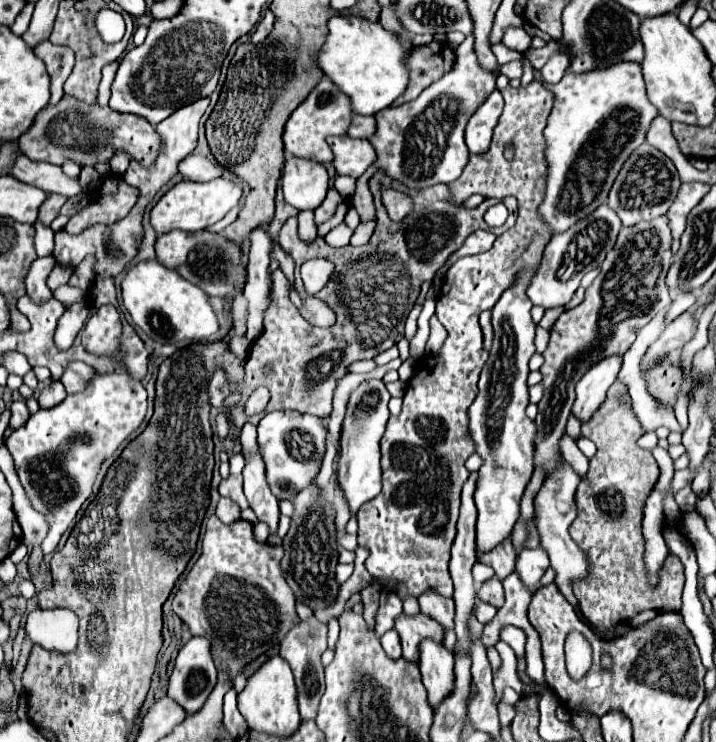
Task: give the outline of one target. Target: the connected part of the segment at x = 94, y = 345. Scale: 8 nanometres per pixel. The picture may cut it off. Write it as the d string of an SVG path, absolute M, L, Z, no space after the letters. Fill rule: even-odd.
M101 306L87 320L81 340L89 352L99 354L99 356L107 356L117 350L119 334L121 334L119 312L113 306Z

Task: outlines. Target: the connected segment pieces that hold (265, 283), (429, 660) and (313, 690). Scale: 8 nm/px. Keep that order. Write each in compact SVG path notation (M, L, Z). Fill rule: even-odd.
M255 228L249 234L249 264L247 264L247 284L243 296L249 300L249 320L247 320L247 340L253 342L263 332L263 314L269 308L271 296L271 278L269 278L269 262L271 262L271 246L273 240L265 228Z
M423 640L419 668L423 686L427 688L427 702L435 710L453 692L453 656L443 648L443 644Z
M311 616L307 622L301 622L299 626L291 628L291 632L281 642L281 658L291 666L295 674L297 684L297 700L299 700L299 712L303 720L315 720L319 700L325 692L325 680L323 680L323 666L321 666L321 654L327 650L327 626L321 624L315 616Z

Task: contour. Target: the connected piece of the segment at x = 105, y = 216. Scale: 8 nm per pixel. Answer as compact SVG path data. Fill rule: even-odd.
M121 180L121 186L119 186L119 192L115 196L99 196L95 194L89 202L77 216L73 216L67 226L65 226L65 232L69 234L79 234L83 232L85 228L89 226L95 226L95 224L105 224L105 226L111 226L115 224L117 220L125 218L127 212L135 206L137 202L137 196L139 196L139 190L125 184Z

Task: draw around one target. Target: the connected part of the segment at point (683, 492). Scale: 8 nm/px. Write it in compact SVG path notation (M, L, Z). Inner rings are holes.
M687 484L685 488L681 488L681 490L677 492L675 500L677 500L677 504L679 504L681 512L693 512L693 510L695 510L697 496L693 494L693 490L691 490L691 484Z

